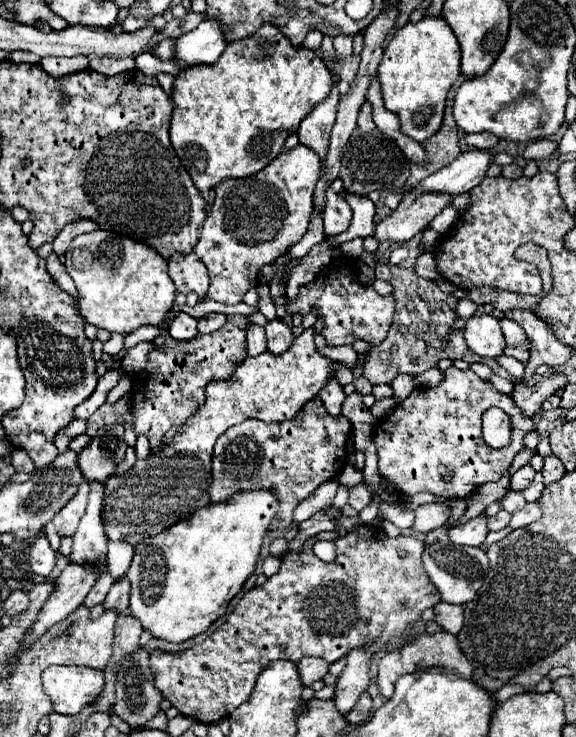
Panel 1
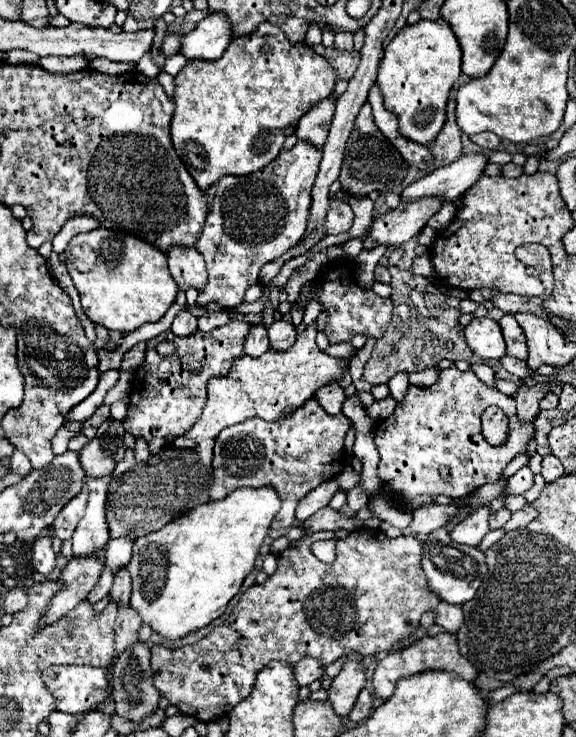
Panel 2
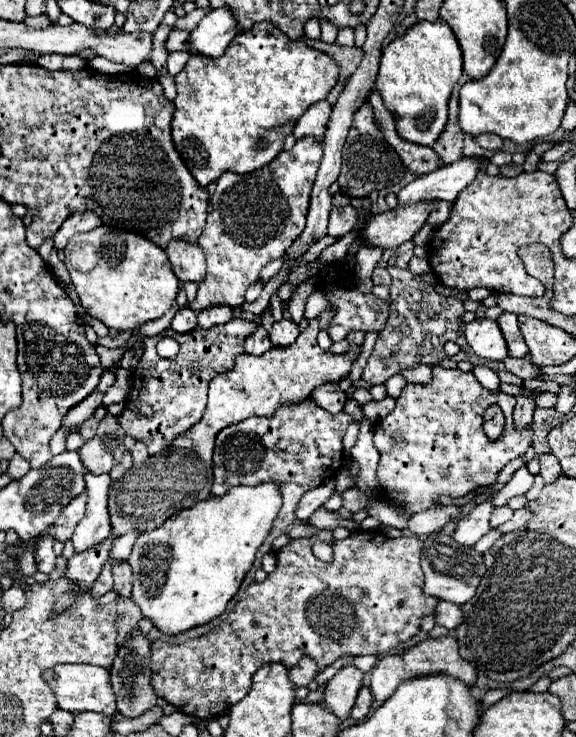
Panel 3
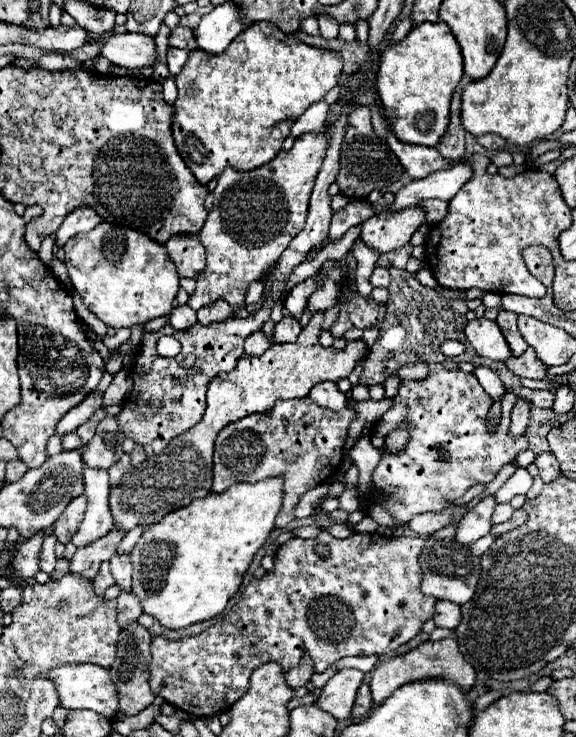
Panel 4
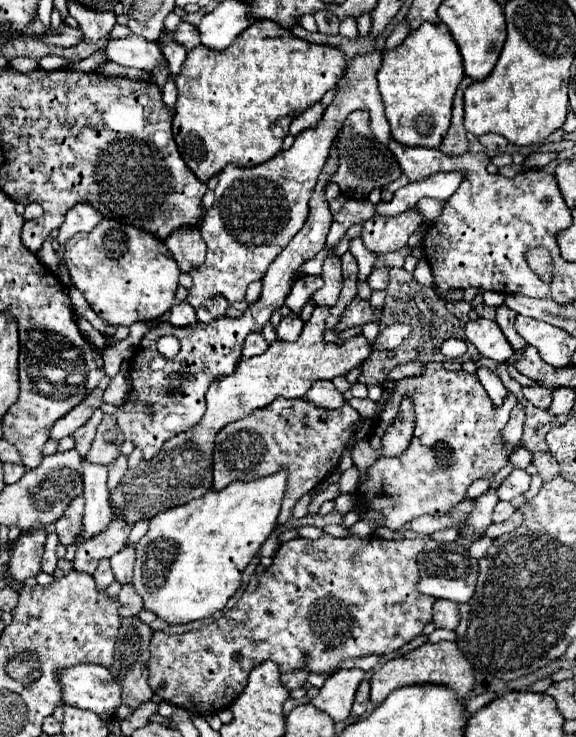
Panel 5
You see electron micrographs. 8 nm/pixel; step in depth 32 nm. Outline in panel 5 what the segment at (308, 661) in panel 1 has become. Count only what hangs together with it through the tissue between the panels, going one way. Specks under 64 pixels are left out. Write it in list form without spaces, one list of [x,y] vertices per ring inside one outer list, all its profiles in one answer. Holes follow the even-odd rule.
[[[296,670],[296,672],[288,672],[288,674],[284,674],[284,676],[282,676],[282,684],[284,684],[286,690],[296,690],[296,688],[304,686],[306,678],[308,678],[308,672],[304,672],[304,670]]]

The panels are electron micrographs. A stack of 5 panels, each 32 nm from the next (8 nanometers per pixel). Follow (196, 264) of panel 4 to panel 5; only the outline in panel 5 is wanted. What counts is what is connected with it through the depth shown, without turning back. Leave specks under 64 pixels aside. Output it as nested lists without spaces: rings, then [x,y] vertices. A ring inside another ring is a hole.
[[[200,226],[178,228],[176,232],[172,232],[164,240],[164,244],[168,246],[168,250],[172,252],[174,260],[180,266],[180,270],[184,270],[184,272],[188,272],[192,266],[204,262],[206,244],[200,236]]]

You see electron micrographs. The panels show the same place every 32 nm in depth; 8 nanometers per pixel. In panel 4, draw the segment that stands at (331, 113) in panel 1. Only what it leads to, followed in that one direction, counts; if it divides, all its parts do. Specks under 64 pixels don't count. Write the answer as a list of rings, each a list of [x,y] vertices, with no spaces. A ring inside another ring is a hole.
[[[324,102],[312,104],[312,106],[292,124],[292,136],[298,138],[298,136],[302,136],[304,132],[318,132],[318,130],[324,126],[326,114],[328,114],[328,104],[324,104]]]

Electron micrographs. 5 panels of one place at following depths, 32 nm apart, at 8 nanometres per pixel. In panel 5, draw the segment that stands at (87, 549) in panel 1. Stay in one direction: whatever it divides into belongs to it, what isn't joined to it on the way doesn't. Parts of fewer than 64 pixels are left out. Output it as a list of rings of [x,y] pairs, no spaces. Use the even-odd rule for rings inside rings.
[[[82,458],[82,470],[84,470],[84,500],[86,500],[86,510],[84,510],[84,532],[76,540],[82,542],[86,538],[92,538],[96,532],[104,530],[108,520],[112,518],[112,506],[110,506],[110,492],[106,488],[106,478],[108,470],[102,464],[92,464],[90,460]]]

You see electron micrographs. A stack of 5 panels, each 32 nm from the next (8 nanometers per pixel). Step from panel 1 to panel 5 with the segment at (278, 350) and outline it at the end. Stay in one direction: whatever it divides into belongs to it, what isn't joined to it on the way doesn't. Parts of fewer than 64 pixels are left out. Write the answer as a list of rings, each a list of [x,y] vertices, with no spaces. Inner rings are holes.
[[[290,312],[288,316],[284,316],[284,318],[282,318],[280,326],[276,328],[276,336],[278,336],[278,340],[294,342],[294,340],[300,336],[302,328],[304,328],[304,320],[302,320],[302,316],[298,316],[298,314]]]

